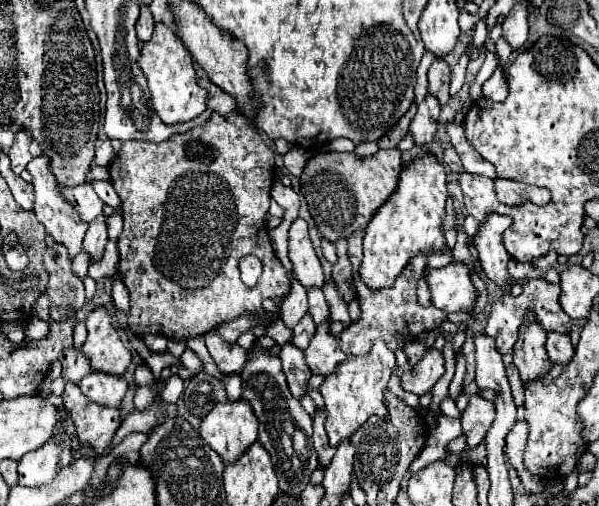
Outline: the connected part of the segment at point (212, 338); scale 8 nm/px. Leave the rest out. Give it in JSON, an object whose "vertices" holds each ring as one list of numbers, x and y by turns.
{"vertices":[[209,333,205,337,205,345,209,349,211,359,223,373,239,373,241,367,245,365,247,351,237,343,229,343,221,339,217,333]]}

